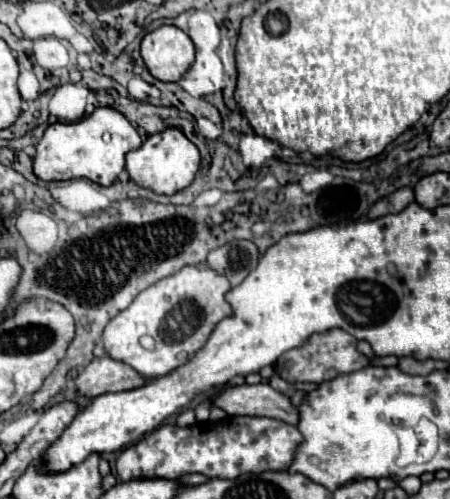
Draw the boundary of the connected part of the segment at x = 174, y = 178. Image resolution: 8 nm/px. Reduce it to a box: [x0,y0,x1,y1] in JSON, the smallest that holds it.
[126,128,200,196]

